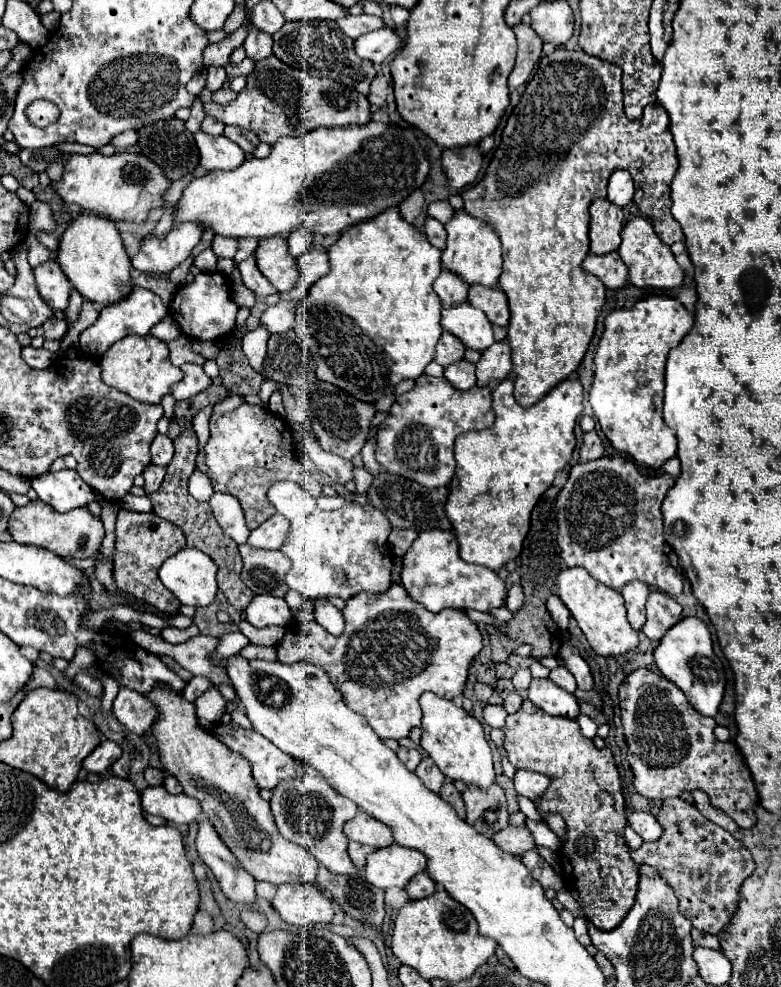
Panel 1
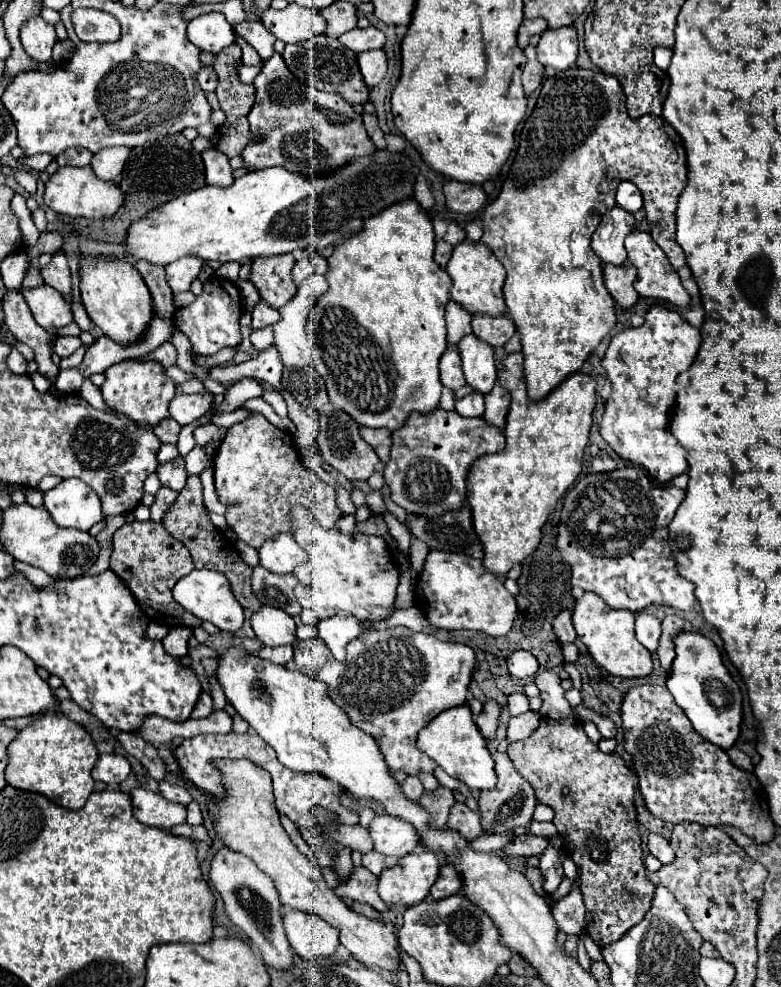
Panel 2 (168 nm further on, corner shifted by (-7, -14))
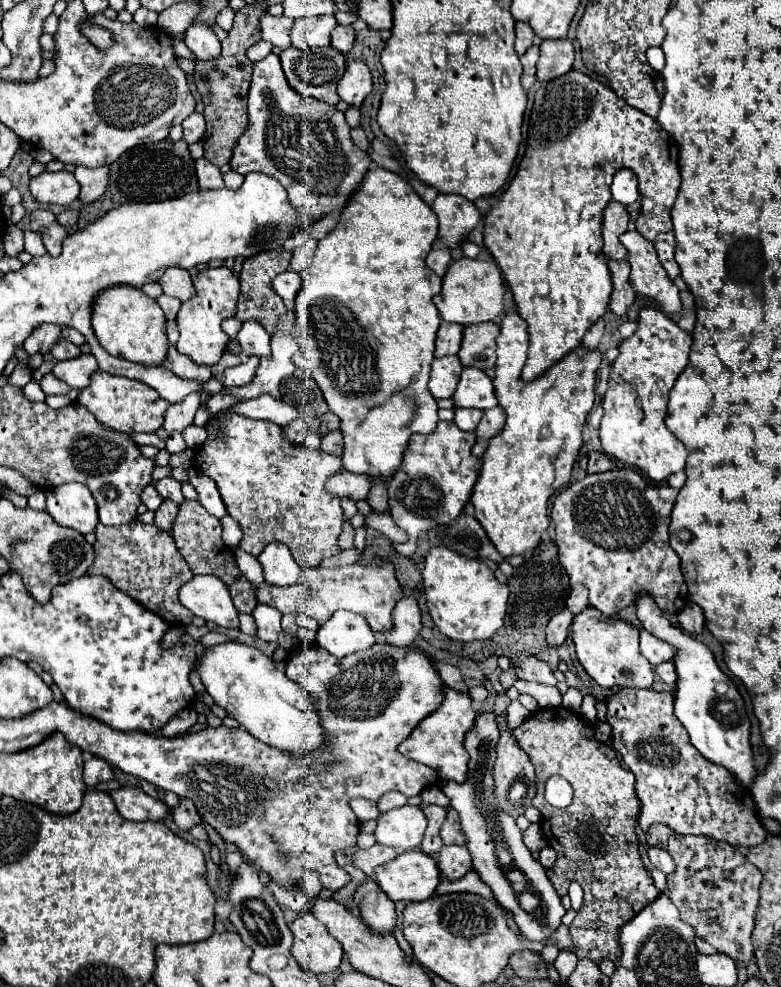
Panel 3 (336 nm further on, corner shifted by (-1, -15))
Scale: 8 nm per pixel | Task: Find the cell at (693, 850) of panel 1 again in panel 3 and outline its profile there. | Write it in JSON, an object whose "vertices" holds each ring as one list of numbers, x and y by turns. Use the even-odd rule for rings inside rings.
{"vertices":[[673,833,667,851,677,865,675,873,667,877,669,897,679,909,681,919,685,919,697,935,711,943,719,953,747,965,753,957,751,933,759,901,761,871,751,865,739,849,709,837]]}

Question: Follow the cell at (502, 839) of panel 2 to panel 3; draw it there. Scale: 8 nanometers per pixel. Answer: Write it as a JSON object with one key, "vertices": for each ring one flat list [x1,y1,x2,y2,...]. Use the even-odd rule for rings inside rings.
{"vertices":[[443,845,439,851,439,869,449,879,463,877,471,865,469,865,469,851,465,845]]}

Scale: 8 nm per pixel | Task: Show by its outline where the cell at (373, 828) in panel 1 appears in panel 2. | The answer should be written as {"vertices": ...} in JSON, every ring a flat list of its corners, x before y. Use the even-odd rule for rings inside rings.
{"vertices":[[377,814,373,818,369,824,369,836,373,840,373,850,385,856,403,858,419,848,419,836,415,828,387,814]]}

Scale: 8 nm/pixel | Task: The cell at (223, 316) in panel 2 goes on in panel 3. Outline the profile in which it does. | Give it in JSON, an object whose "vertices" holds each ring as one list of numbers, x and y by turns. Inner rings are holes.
{"vertices":[[227,267,217,269,203,269,197,275,193,275,193,285,197,289,197,295,189,301,185,301,177,313,177,325,179,325,179,341,175,343,177,351,181,355,187,355,191,361,199,365,217,365,229,337,221,329,221,321,235,315,237,297,239,297,239,281]]}

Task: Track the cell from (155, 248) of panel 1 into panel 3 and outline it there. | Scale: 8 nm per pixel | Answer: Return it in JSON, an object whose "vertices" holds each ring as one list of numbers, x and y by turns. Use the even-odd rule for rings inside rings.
{"vertices":[[169,267,163,273,163,277,159,279,159,285,161,285,165,295,177,297,179,301,187,301,195,293,195,287,191,283,191,275,185,269,179,269,179,267]]}

